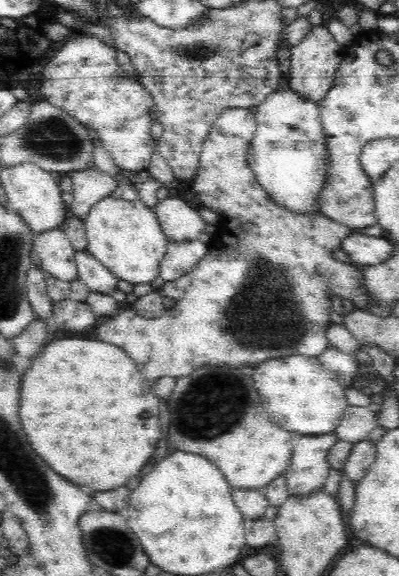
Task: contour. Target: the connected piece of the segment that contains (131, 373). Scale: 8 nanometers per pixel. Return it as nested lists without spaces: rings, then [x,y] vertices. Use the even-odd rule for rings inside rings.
[[[92,336],[92,339],[88,338],[62,338],[54,340],[42,349],[42,355],[40,357],[33,358],[32,367],[24,373],[24,379],[22,379],[22,389],[20,389],[20,423],[24,427],[24,433],[28,435],[28,441],[32,445],[32,449],[44,457],[44,461],[60,475],[64,475],[66,479],[70,479],[72,483],[78,483],[78,485],[88,485],[92,487],[94,491],[106,491],[106,489],[118,489],[118,485],[124,485],[130,477],[134,477],[144,465],[146,461],[154,455],[156,451],[156,443],[164,436],[164,423],[160,425],[160,417],[158,413],[164,411],[160,409],[160,400],[156,401],[156,396],[152,393],[151,379],[148,379],[138,369],[134,360],[125,352],[121,347],[112,343],[106,343]]]

